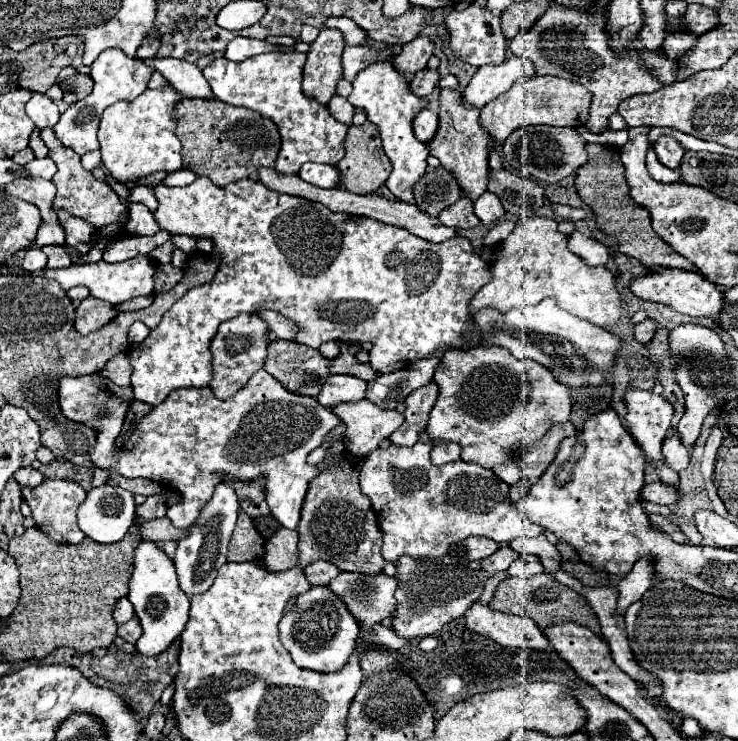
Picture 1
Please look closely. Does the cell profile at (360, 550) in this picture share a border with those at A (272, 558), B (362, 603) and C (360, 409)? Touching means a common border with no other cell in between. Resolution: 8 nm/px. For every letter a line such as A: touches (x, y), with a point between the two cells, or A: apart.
A: touches (297, 547)
B: touches (361, 572)
C: touches (354, 455)

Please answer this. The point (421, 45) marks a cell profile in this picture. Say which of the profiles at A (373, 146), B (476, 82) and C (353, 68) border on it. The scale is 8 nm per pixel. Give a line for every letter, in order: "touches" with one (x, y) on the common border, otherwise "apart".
A: apart
B: apart
C: touches (395, 53)

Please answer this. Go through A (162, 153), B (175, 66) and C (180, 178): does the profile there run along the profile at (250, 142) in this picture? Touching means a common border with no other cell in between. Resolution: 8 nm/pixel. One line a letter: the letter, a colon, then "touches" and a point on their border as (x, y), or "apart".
A: touches (176, 132)
B: touches (199, 97)
C: touches (191, 170)

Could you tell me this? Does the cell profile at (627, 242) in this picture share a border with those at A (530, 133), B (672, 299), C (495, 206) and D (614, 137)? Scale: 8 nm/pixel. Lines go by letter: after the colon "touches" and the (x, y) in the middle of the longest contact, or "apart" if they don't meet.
A: touches (585, 161)
B: touches (675, 268)
C: apart
D: touches (604, 144)

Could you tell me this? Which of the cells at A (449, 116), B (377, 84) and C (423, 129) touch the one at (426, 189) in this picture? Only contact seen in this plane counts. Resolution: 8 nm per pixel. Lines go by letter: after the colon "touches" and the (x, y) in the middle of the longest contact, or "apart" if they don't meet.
A: touches (453, 176)
B: touches (415, 183)
C: apart

